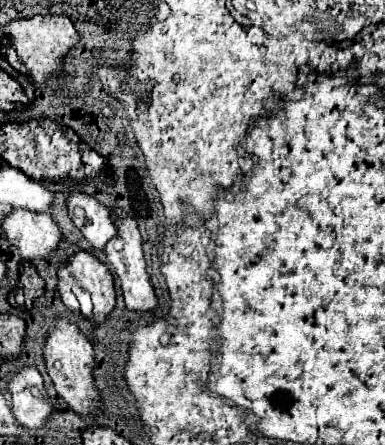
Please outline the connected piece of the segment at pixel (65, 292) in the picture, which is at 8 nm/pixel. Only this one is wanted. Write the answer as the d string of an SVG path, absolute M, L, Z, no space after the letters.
M80 251L72 255L64 267L60 267L58 277L60 277L58 289L60 289L62 303L72 313L80 315L80 305L76 301L76 295L72 293L72 287L78 285L92 295L94 321L96 323L108 321L110 313L116 307L116 289L114 289L112 273L104 263L100 263L94 255Z

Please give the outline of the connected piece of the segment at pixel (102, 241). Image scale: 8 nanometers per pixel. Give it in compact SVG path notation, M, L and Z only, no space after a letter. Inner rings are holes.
M72 193L68 197L68 211L74 225L84 233L94 249L106 249L108 241L116 235L114 215L106 205L100 205L96 199Z

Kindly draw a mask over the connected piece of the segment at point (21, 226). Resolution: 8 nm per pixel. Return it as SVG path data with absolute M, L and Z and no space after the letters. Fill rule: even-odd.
M14 209L4 219L4 231L26 263L48 259L62 241L62 231L50 215Z

